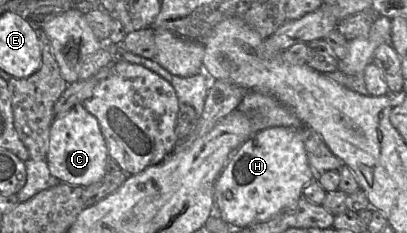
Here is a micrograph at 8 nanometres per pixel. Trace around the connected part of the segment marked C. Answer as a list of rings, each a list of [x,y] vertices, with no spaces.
[[[76,104],[62,116],[54,118],[49,133],[47,163],[51,174],[61,182],[87,187],[106,173],[108,147],[99,121],[83,104]]]

